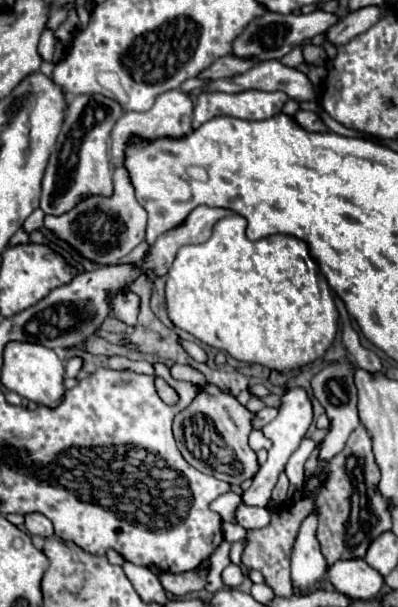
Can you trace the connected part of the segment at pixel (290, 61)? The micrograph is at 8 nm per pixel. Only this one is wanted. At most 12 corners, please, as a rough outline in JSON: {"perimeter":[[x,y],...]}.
{"perimeter":[[307,39],[294,47],[280,61],[286,66],[297,67],[304,62],[303,45],[311,44]]}

